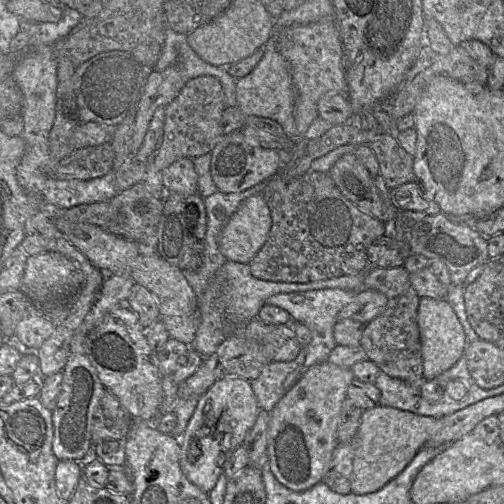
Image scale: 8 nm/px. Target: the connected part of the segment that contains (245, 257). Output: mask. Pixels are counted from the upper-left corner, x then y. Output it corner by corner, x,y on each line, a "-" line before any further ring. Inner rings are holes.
263,194
245,199
223,228
219,248
227,260
250,263
266,242
272,226

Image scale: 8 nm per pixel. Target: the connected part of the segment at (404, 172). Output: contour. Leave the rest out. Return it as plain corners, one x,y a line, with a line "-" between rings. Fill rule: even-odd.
378,132
368,145
378,160
381,175
389,189
415,179
414,157
400,145
396,134

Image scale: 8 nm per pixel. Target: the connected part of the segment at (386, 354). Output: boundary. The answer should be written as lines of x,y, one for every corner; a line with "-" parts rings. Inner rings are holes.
370,265
364,273
363,288
376,290
386,295
386,309
367,323
360,339
360,347
366,359
373,361
379,369
392,378
413,383
424,377
421,337
418,326
418,308
421,297
410,281
410,274
403,266
379,267

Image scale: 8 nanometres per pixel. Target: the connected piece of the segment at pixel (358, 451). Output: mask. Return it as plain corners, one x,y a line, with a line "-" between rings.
377,404
363,410
354,439
355,456
351,491
357,495
373,493
395,478
436,432
438,419

